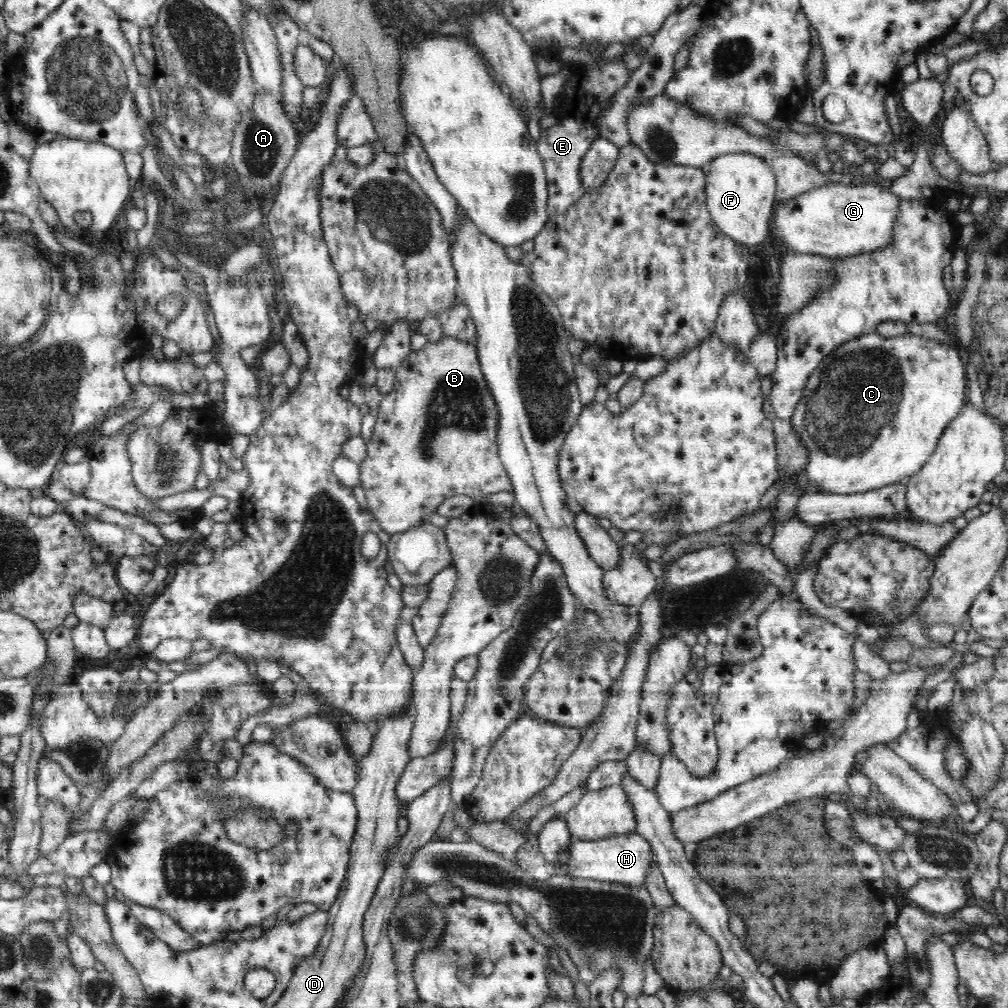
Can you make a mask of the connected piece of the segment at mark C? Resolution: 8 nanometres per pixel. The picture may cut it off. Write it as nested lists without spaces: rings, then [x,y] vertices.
[[[874,331],[870,334],[860,335],[847,343],[842,343],[835,351],[827,354],[812,371],[804,385],[802,400],[800,400],[800,404],[796,404],[796,410],[792,414],[792,419],[789,420],[808,453],[808,464],[803,470],[808,481],[817,486],[820,493],[856,494],[882,488],[887,484],[906,482],[910,476],[919,474],[929,456],[935,451],[938,440],[944,434],[944,430],[948,428],[948,424],[958,416],[958,412],[969,400],[965,366],[965,355],[959,346],[940,344],[935,340],[910,332],[902,336],[886,338]]]

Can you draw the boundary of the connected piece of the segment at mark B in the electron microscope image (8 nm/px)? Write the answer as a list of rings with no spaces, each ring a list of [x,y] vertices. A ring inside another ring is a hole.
[[[442,337],[439,341],[429,342],[419,351],[412,351],[403,361],[401,367],[395,370],[395,383],[393,389],[383,396],[378,407],[378,416],[376,416],[376,425],[372,438],[366,441],[368,454],[359,464],[360,468],[360,487],[364,490],[368,509],[376,517],[378,524],[384,531],[394,536],[400,532],[406,532],[410,527],[423,524],[428,521],[431,514],[436,513],[440,504],[456,494],[465,494],[466,496],[476,497],[485,494],[492,494],[502,490],[512,491],[512,482],[508,478],[508,473],[502,465],[498,456],[498,448],[495,446],[496,436],[498,436],[498,427],[500,426],[500,412],[496,407],[496,401],[490,392],[487,380],[481,371],[477,350],[474,344],[458,340],[452,337]]]

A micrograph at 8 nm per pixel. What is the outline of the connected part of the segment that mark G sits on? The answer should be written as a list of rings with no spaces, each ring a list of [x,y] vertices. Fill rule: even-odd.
[[[834,182],[805,193],[774,207],[769,236],[775,243],[782,242],[794,253],[847,257],[876,252],[892,242],[902,200],[879,184]]]

